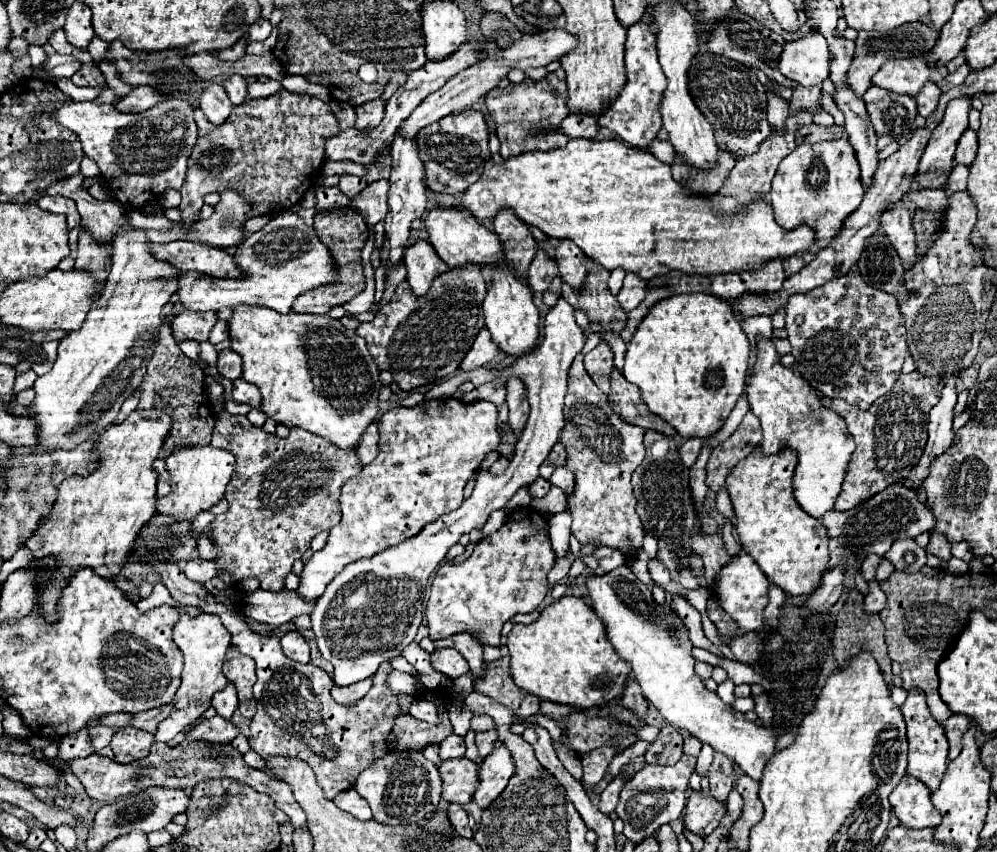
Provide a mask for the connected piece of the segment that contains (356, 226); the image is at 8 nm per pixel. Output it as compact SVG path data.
M345 206L345 208L335 208L335 210L325 210L315 214L315 230L319 232L319 238L323 244L329 248L333 260L335 260L335 270L337 270L337 282L335 284L323 284L323 288L313 288L311 292L303 292L301 296L295 298L293 310L295 312L307 312L307 314L325 314L331 306L345 304L351 300L355 294L359 294L365 288L365 276L363 276L363 266L361 266L361 248L369 236L369 226L365 218L355 212L355 208Z

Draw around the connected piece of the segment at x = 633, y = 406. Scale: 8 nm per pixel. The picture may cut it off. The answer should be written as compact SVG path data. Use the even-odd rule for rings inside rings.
M617 368L611 372L609 402L611 402L613 410L629 424L641 426L645 430L655 430L655 432L661 432L667 436L675 436L675 428L671 428L671 424L667 424L665 420L661 420L659 416L649 412L649 408L643 404L639 388L635 384L627 382L625 376Z

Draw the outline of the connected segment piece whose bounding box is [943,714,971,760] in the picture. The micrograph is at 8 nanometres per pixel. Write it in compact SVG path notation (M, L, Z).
M953 714L947 722L943 722L945 736L949 740L949 760L959 756L959 752L961 752L961 738L967 732L969 722L971 720L967 716L961 716L961 714Z

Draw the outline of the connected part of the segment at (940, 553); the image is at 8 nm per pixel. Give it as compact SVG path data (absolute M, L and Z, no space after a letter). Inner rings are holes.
M933 534L931 542L925 548L929 554L941 558L941 560L949 560L951 558L951 544L941 536L941 534Z

